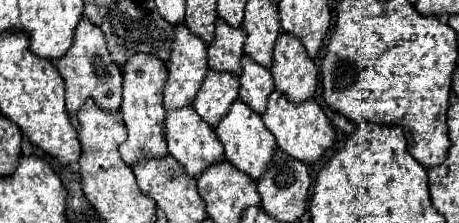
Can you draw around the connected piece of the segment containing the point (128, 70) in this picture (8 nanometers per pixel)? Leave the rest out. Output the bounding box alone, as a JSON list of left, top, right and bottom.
[120,53,168,165]

